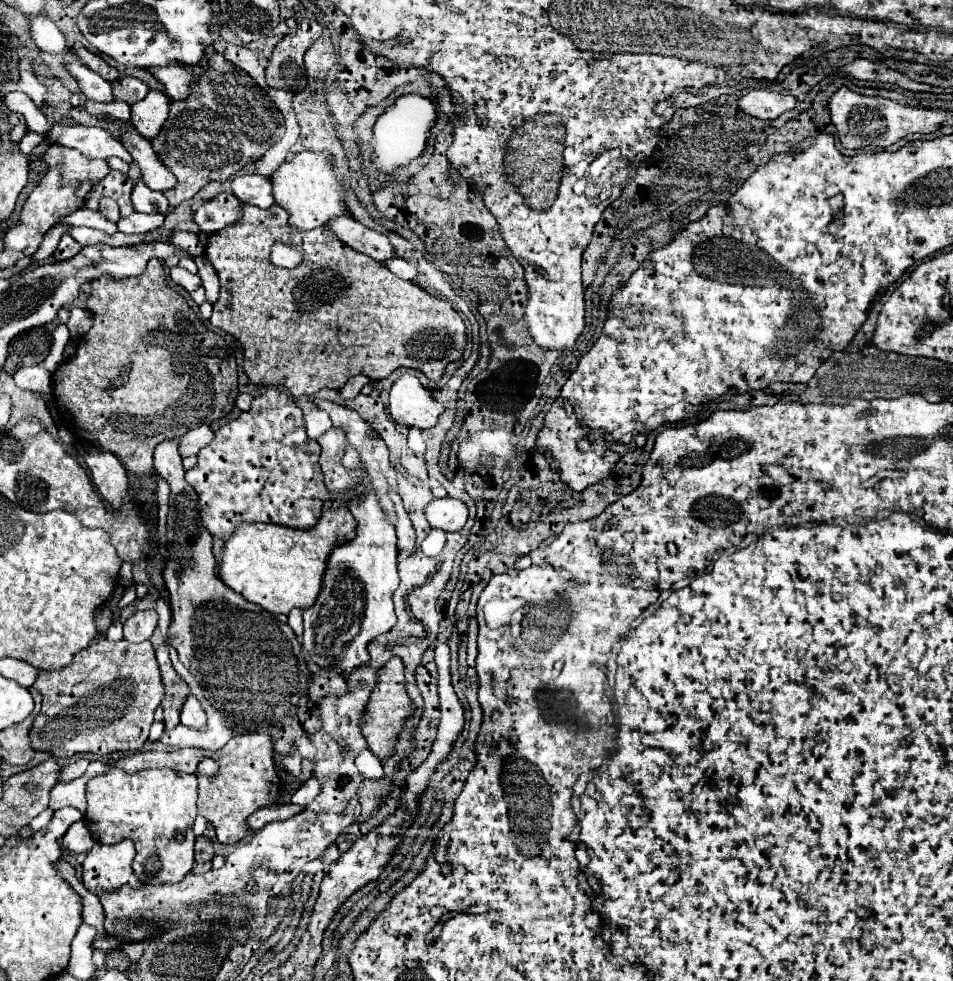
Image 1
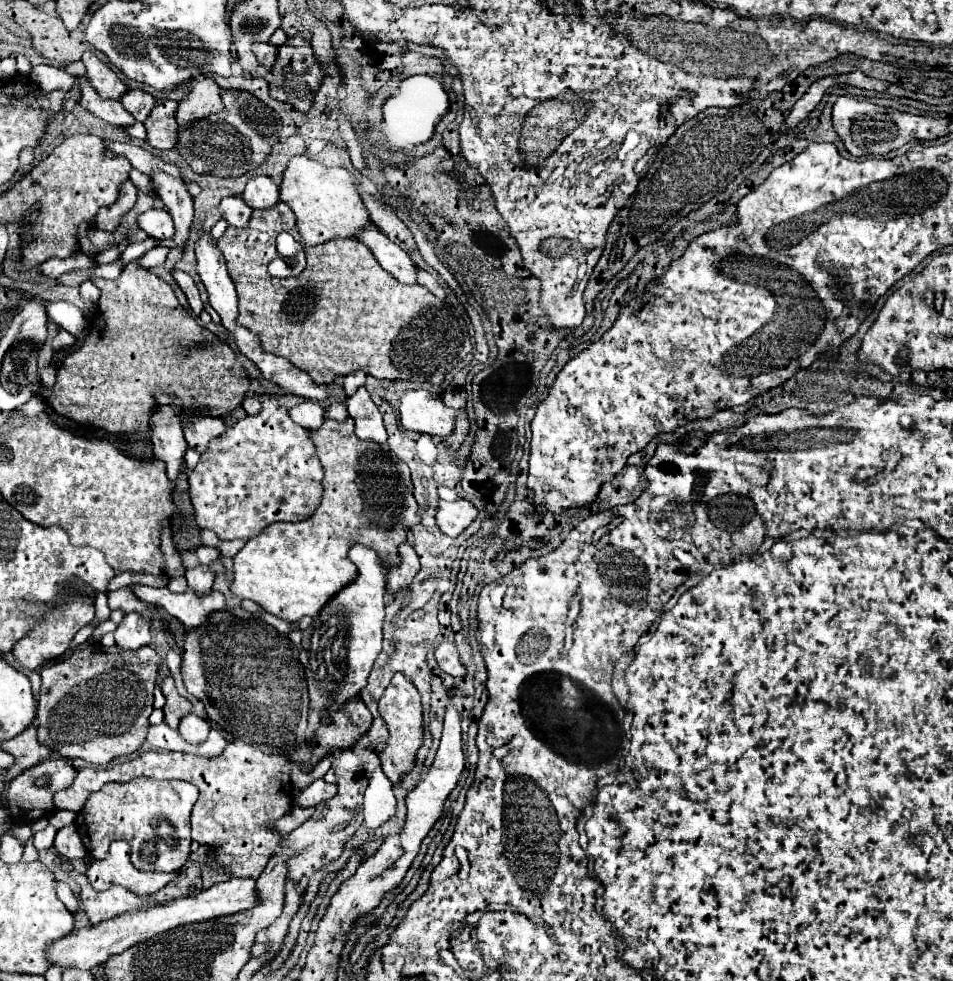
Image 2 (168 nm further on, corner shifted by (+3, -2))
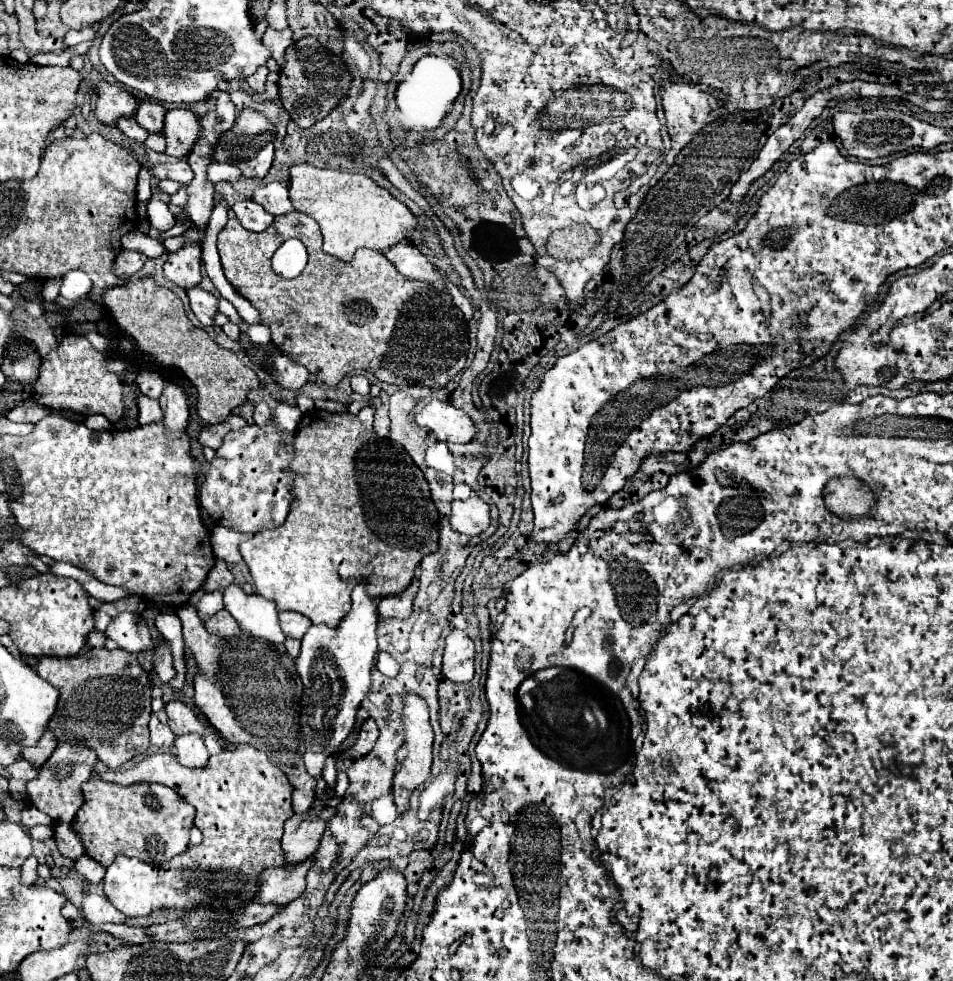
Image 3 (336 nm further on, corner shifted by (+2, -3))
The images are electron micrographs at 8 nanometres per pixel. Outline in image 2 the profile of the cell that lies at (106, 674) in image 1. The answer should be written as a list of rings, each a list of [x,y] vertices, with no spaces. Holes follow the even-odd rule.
[[[99,644],[75,650],[67,660],[41,668],[39,692],[39,742],[63,758],[83,758],[107,764],[141,748],[153,710],[153,688],[163,658],[149,646],[123,650]]]

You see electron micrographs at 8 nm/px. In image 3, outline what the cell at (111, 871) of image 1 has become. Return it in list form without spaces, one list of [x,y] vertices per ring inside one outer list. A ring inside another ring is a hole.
[[[246,743],[236,749],[224,749],[220,755],[210,757],[206,767],[198,769],[180,765],[172,753],[156,753],[126,771],[104,771],[92,777],[122,787],[140,781],[172,787],[196,807],[194,825],[204,837],[200,845],[164,865],[150,865],[124,855],[116,857],[104,875],[104,895],[126,917],[144,917],[164,907],[188,911],[200,905],[216,911],[244,909],[256,893],[258,873],[268,867],[282,867],[280,835],[284,833],[284,821],[294,815],[290,803],[292,785],[284,771]]]

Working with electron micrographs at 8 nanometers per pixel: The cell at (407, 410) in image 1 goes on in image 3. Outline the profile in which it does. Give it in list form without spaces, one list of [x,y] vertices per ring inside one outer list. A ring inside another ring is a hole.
[[[432,399],[414,415],[416,425],[428,429],[438,441],[448,441],[448,443],[468,443],[474,439],[476,427],[472,419],[452,407],[448,401]]]

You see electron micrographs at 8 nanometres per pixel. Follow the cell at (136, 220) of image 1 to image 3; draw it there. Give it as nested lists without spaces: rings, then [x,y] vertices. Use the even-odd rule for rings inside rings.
[[[150,199],[148,201],[148,221],[158,231],[168,231],[176,223],[174,215],[168,209],[168,205],[162,203],[162,201],[158,201],[158,199]]]

